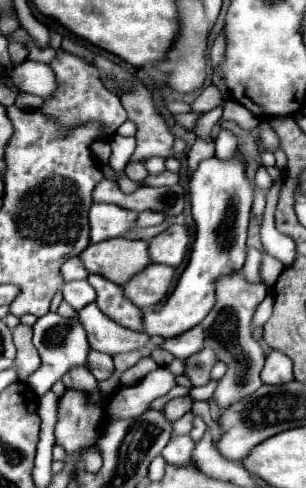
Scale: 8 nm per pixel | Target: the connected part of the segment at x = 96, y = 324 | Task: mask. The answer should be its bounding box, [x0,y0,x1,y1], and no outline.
[79,304,149,356]

